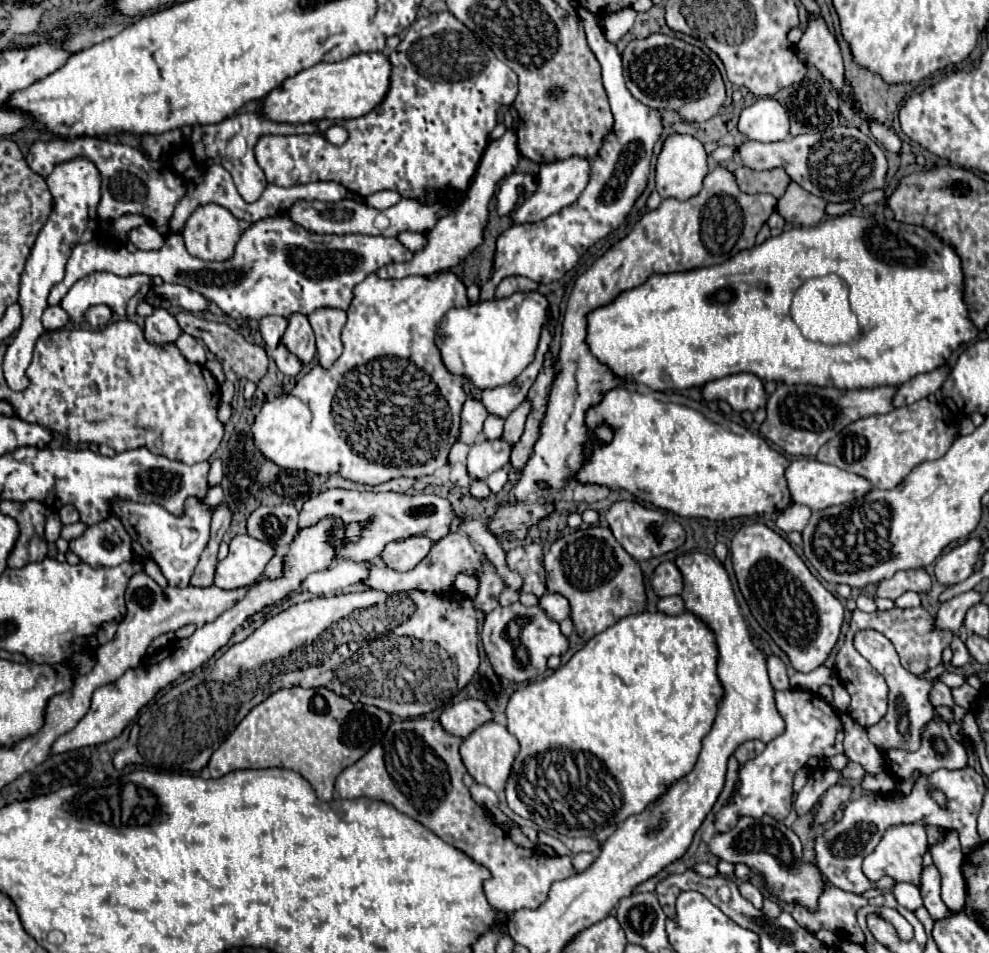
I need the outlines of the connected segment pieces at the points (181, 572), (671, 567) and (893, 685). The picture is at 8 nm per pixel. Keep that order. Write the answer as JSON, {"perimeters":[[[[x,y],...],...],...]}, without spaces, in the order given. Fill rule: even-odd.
{"perimeters":[[[[191,496],[185,500],[185,510],[183,516],[173,516],[159,504],[139,504],[133,500],[113,500],[111,504],[113,514],[123,522],[125,530],[129,536],[147,550],[151,552],[153,560],[161,568],[163,576],[169,580],[169,586],[179,586],[185,588],[189,584],[191,572],[195,570],[199,556],[203,548],[207,546],[209,540],[209,524],[211,524],[211,508]]],[[[661,562],[651,574],[651,588],[657,598],[681,594],[681,586],[683,586],[683,578],[673,562]]],[[[859,630],[855,634],[853,640],[857,652],[869,660],[869,664],[885,678],[887,686],[889,686],[889,710],[883,716],[881,722],[877,722],[875,726],[867,728],[869,740],[877,746],[877,750],[887,752],[891,748],[903,748],[903,750],[917,750],[919,748],[919,738],[921,738],[921,728],[933,718],[935,708],[929,700],[929,694],[933,690],[933,686],[939,682],[939,678],[927,680],[923,676],[911,674],[907,672],[901,664],[899,664],[899,656],[891,644],[891,640],[887,640],[887,636],[883,636],[881,632],[875,630]]]]}

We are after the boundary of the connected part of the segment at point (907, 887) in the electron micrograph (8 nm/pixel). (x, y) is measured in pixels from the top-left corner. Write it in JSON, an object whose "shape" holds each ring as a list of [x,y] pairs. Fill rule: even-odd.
{"shape":[[[897,882],[895,888],[893,888],[893,894],[897,898],[897,902],[905,908],[909,908],[911,912],[917,910],[923,900],[921,900],[921,894],[919,894],[919,888],[913,886],[913,884],[905,884],[905,882]]]}

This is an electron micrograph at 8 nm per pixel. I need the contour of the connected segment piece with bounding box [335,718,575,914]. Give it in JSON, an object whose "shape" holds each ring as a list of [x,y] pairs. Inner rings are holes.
{"shape":[[[427,718],[391,722],[383,738],[337,776],[335,790],[341,798],[367,796],[395,806],[399,812],[433,830],[447,844],[489,868],[491,880],[485,882],[485,896],[493,908],[505,914],[513,914],[519,908],[539,908],[547,900],[553,882],[575,874],[571,858],[547,856],[539,850],[517,846],[493,822],[491,814],[483,806],[477,806],[469,788],[463,784],[465,766],[459,756],[461,742],[461,738],[447,734],[439,722]]]}

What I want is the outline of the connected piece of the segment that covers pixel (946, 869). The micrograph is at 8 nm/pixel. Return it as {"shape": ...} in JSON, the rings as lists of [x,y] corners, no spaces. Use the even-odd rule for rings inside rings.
{"shape":[[[955,830],[947,832],[947,838],[929,848],[931,856],[933,856],[933,864],[941,874],[941,900],[943,904],[953,910],[953,912],[961,912],[965,908],[965,894],[967,894],[967,886],[963,880],[963,852],[959,846],[959,838]]]}

